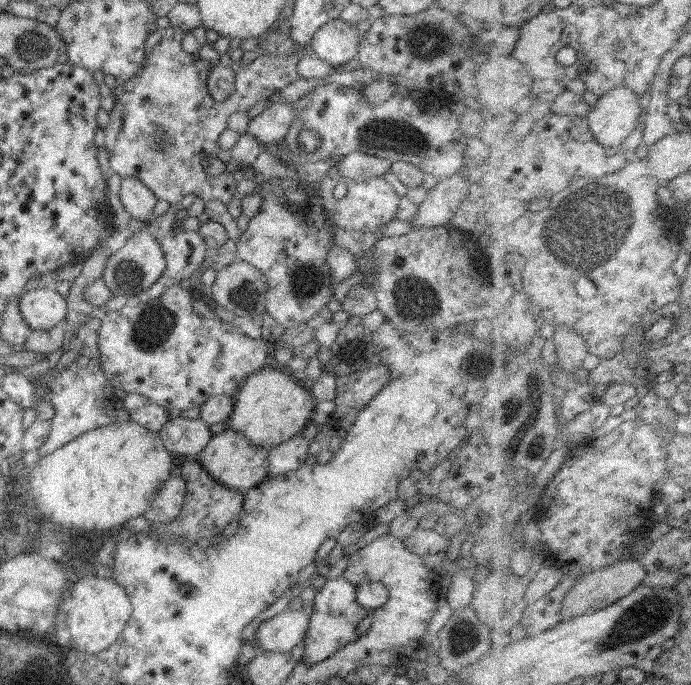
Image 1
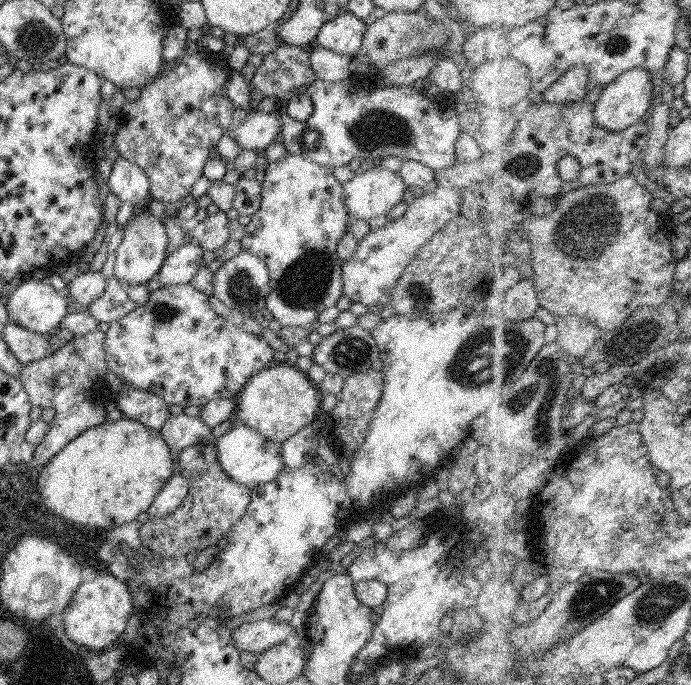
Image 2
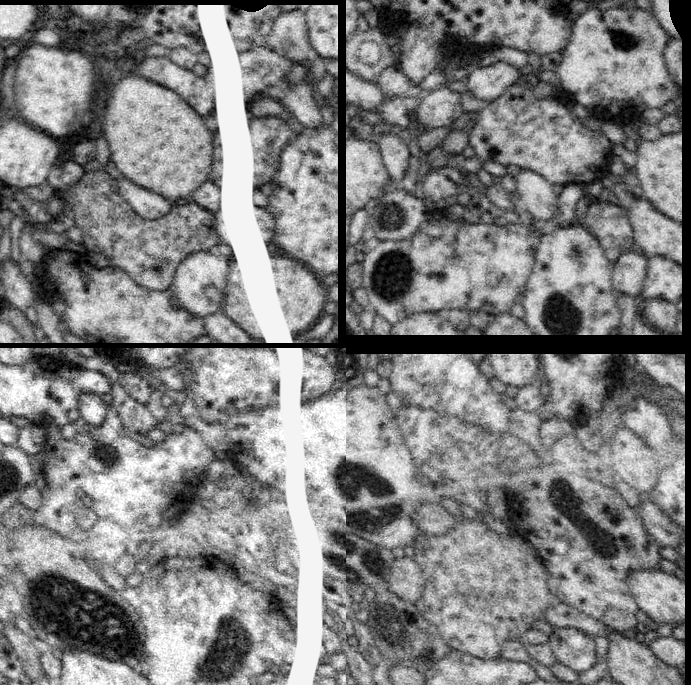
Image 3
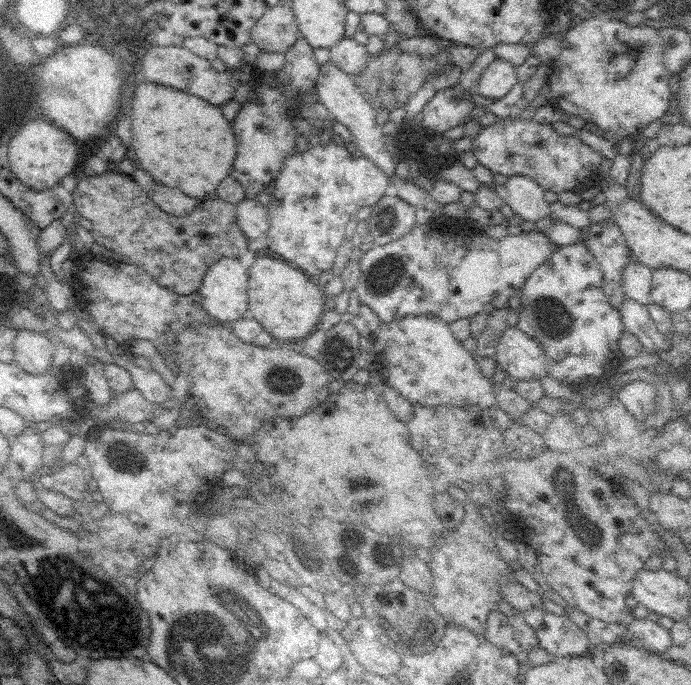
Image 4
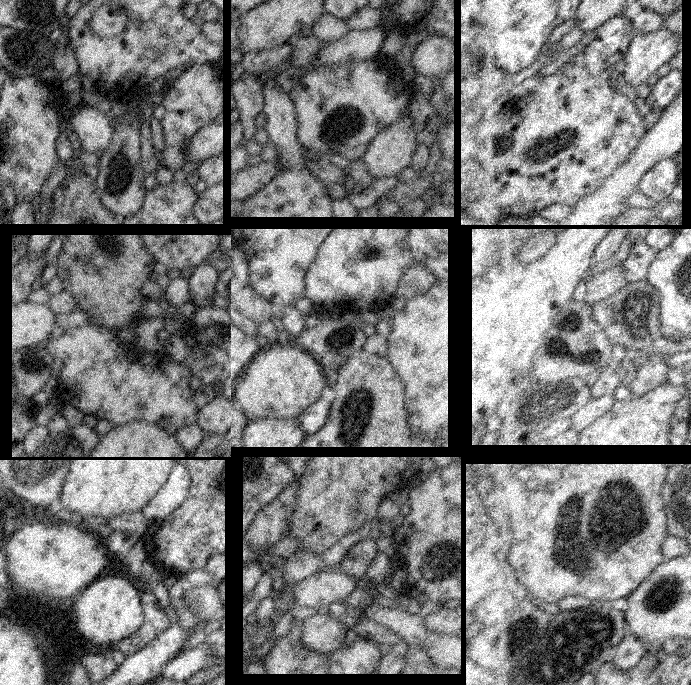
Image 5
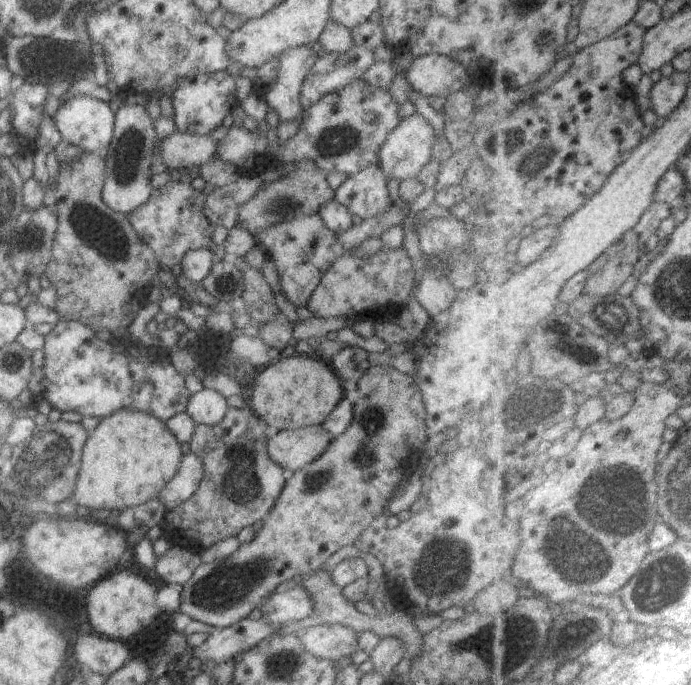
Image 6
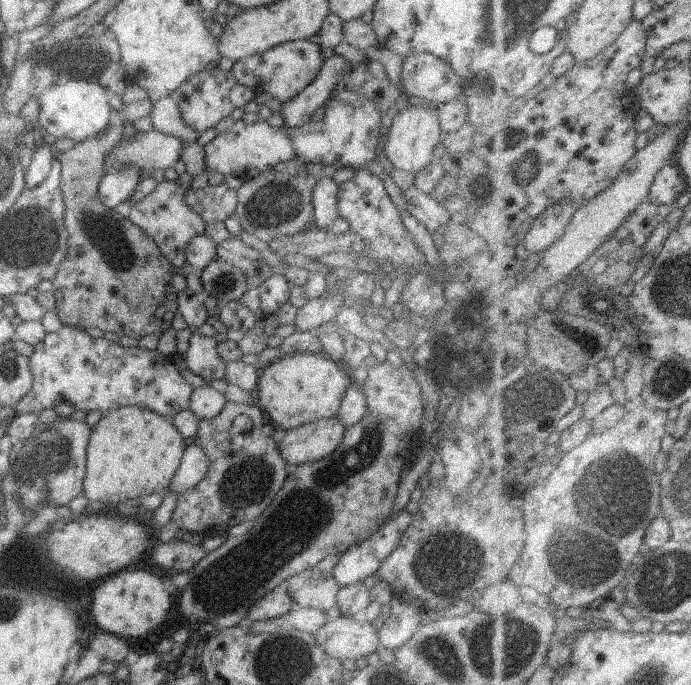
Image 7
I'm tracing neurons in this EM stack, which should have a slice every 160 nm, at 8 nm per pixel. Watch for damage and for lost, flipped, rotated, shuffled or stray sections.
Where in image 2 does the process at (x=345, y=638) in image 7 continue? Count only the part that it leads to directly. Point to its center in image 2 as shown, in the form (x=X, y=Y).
(x=278, y=665)

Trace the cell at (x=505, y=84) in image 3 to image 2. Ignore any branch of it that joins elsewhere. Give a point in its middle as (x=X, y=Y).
(x=130, y=184)

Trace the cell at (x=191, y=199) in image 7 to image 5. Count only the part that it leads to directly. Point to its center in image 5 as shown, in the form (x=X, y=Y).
(x=210, y=204)

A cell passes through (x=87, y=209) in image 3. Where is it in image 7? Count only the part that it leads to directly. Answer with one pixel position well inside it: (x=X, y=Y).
(x=245, y=472)

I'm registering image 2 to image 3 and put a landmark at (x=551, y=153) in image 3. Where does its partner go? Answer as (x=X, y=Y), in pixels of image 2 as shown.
(x=202, y=112)

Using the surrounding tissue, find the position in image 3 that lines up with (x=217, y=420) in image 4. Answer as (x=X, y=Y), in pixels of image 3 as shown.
(x=207, y=425)

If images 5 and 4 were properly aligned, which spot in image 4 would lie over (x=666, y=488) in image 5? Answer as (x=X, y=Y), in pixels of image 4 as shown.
(x=263, y=677)

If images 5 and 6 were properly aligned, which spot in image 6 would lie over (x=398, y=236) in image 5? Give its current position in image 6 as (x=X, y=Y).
(x=411, y=247)

